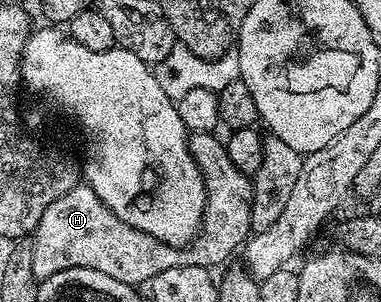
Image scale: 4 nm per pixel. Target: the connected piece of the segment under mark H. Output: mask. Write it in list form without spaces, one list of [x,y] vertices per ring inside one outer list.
[[[192,134],[189,142],[191,156],[197,161],[203,182],[207,184],[207,208],[203,214],[203,225],[194,243],[190,244],[191,259],[183,256],[177,247],[170,247],[141,229],[125,225],[108,209],[105,201],[93,193],[86,185],[77,185],[69,189],[41,216],[38,227],[30,240],[33,249],[33,273],[42,281],[61,273],[65,269],[97,269],[97,273],[106,273],[108,277],[117,277],[117,281],[132,285],[150,284],[157,273],[174,267],[206,267],[215,269],[231,254],[238,252],[252,234],[251,214],[253,213],[252,176],[241,173],[233,161],[229,161],[226,142],[222,138],[214,139],[214,134]]]

